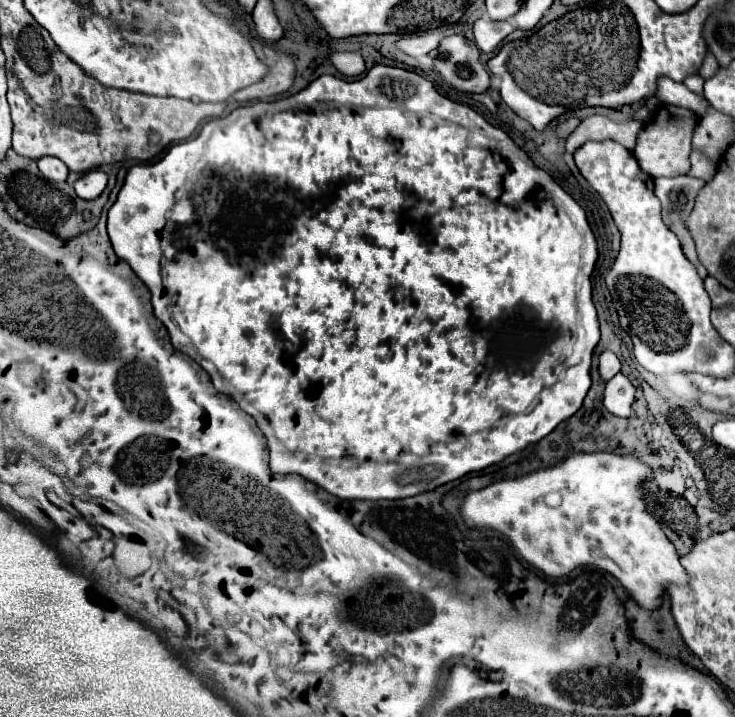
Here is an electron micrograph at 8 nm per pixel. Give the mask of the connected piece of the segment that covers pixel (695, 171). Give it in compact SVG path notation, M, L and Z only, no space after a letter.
M699 151L691 153L691 171L689 171L689 175L709 181L709 179L713 179L715 169L717 169L717 159L709 159Z

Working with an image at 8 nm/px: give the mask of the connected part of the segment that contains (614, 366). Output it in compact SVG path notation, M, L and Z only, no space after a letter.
M603 351L599 355L599 373L601 373L601 377L611 379L619 371L621 371L621 361L617 359L617 355L613 351Z

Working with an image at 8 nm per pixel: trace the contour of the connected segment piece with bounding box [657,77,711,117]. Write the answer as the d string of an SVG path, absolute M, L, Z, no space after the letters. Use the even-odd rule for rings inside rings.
M661 77L659 79L659 89L657 89L657 97L663 101L663 103L671 103L671 105L677 105L677 107L687 107L687 109L693 109L699 117L707 113L707 109L711 107L703 95L697 95L693 91L689 91L683 83L675 83L667 77Z

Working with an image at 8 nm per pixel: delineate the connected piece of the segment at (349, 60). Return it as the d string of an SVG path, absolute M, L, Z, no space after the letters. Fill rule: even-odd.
M351 51L333 53L331 61L347 77L355 77L355 75L361 75L365 71L365 61L359 53L351 53Z

